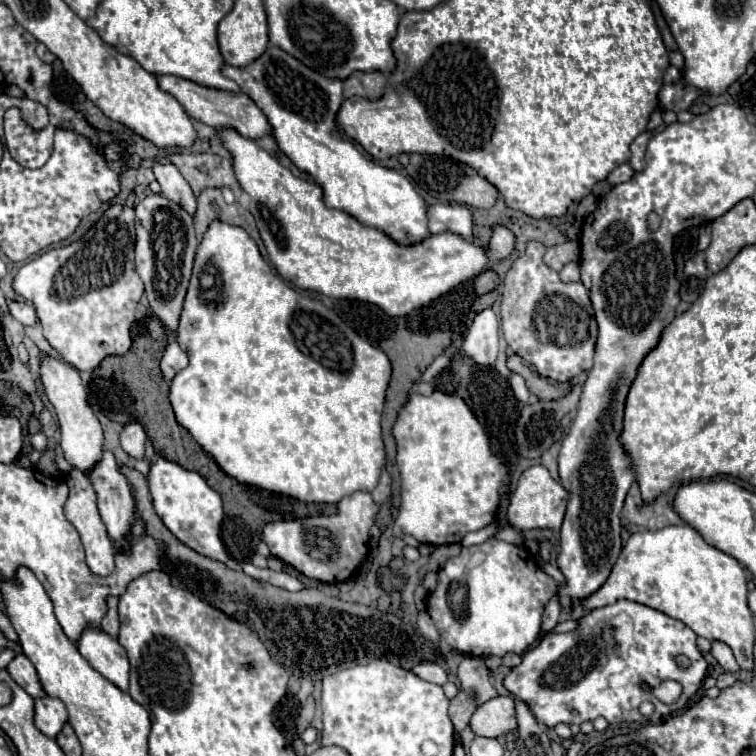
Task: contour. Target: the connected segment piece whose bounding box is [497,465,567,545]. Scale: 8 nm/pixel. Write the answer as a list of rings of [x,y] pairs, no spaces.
[[[535,465],[531,469],[527,469],[521,479],[519,485],[511,497],[511,505],[507,511],[509,517],[509,529],[497,533],[497,539],[513,543],[513,545],[521,545],[523,543],[523,535],[521,531],[525,529],[551,529],[553,533],[559,531],[563,517],[565,517],[565,503],[567,503],[567,491],[561,487],[561,483],[555,483],[549,475],[549,471],[543,465]]]

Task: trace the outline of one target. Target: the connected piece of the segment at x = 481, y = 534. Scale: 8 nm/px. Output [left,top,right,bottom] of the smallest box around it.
[461,523,497,547]

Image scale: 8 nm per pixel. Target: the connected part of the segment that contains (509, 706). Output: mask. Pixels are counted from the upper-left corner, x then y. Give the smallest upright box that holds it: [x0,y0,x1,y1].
[469,695,517,737]

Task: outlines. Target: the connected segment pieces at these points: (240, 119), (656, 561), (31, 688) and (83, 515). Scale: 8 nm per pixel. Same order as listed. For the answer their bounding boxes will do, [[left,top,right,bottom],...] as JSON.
[[155,75,271,139],[583,525,755,669],[7,653,45,699],[65,469,115,577]]

